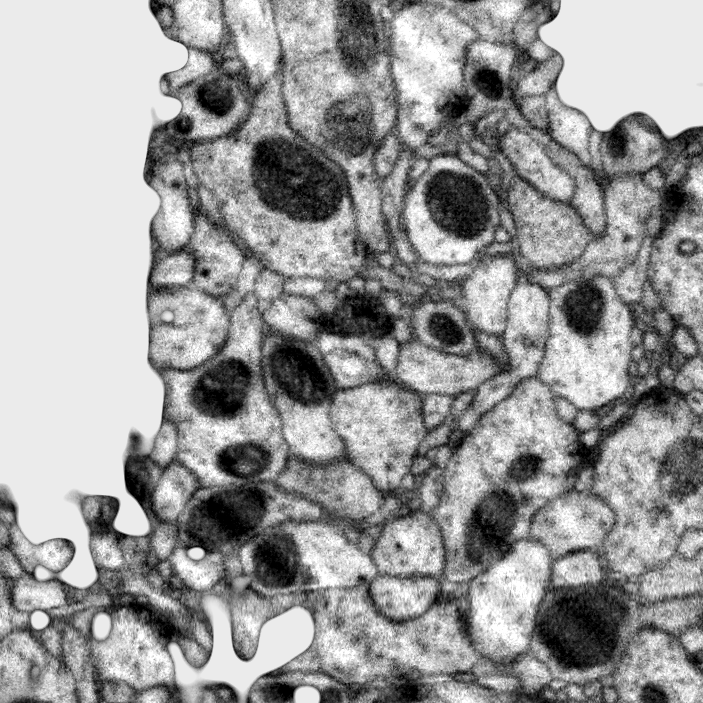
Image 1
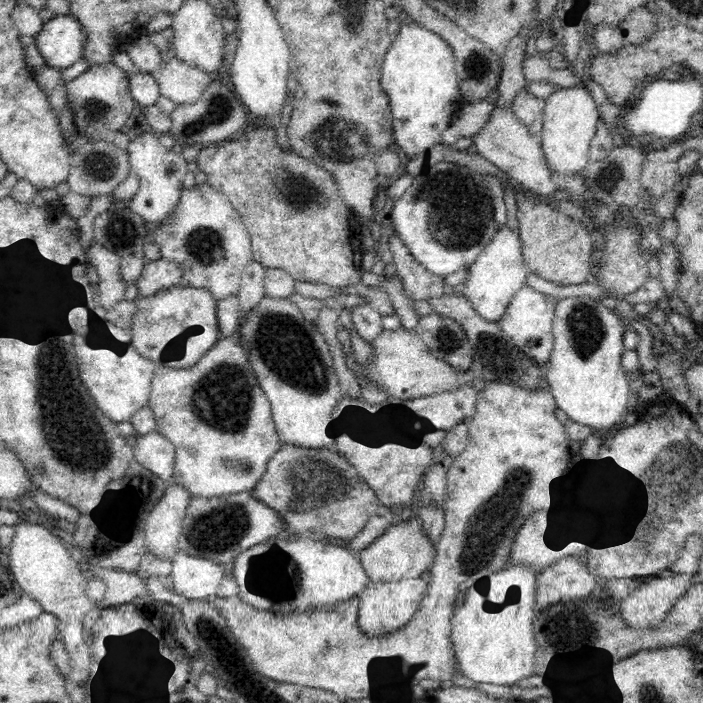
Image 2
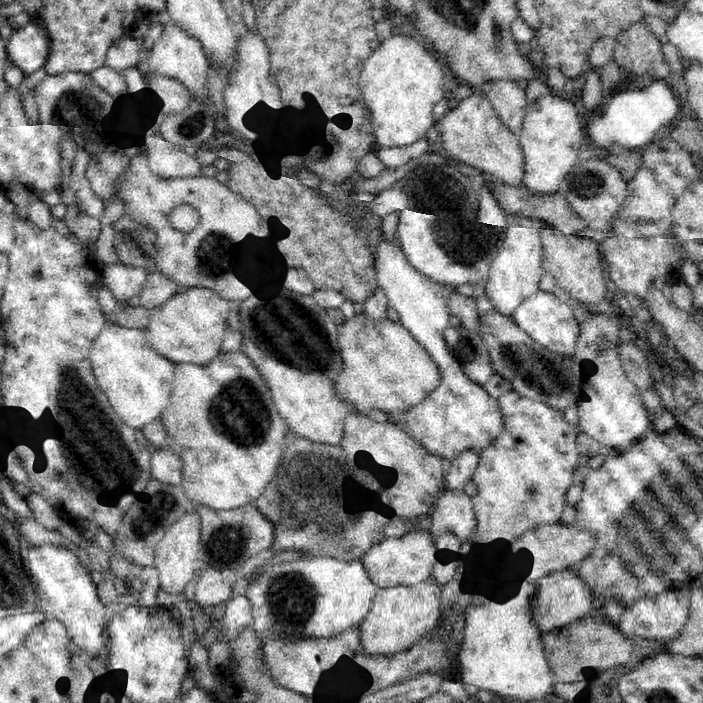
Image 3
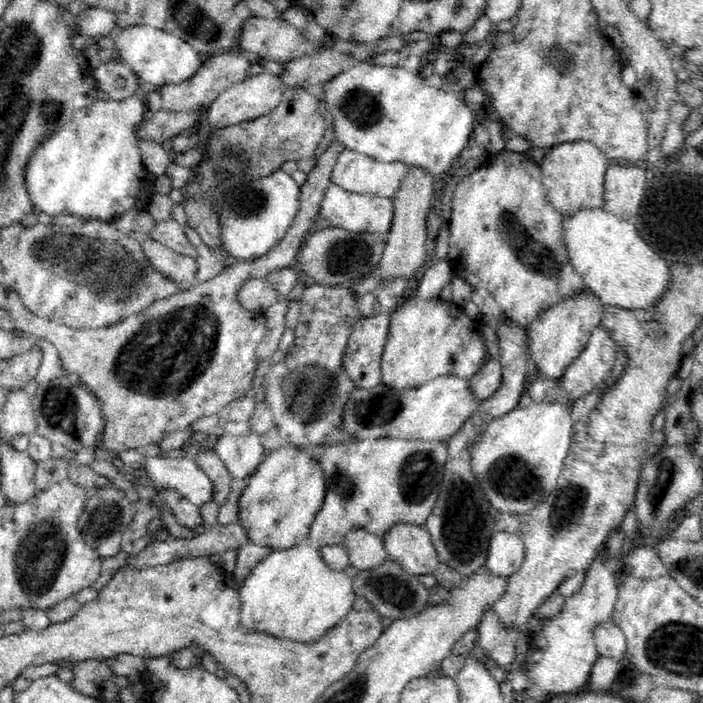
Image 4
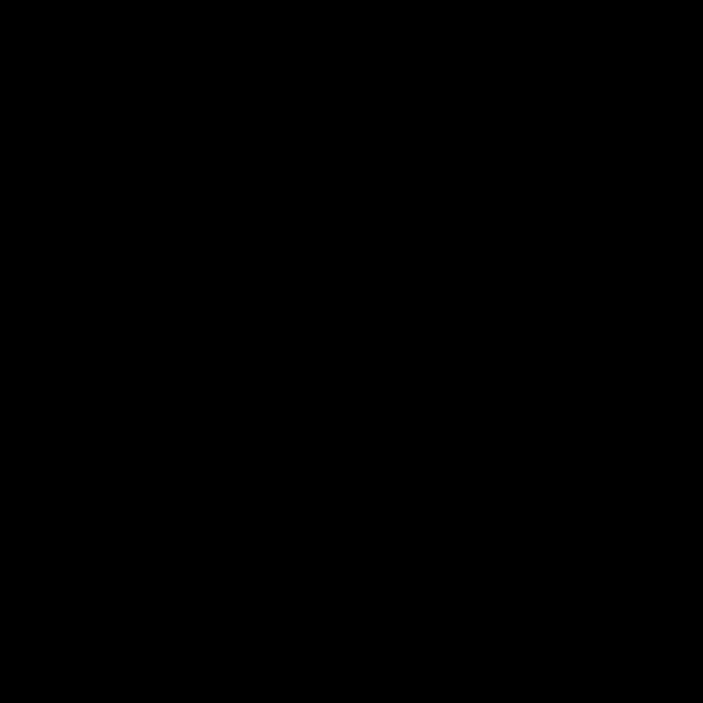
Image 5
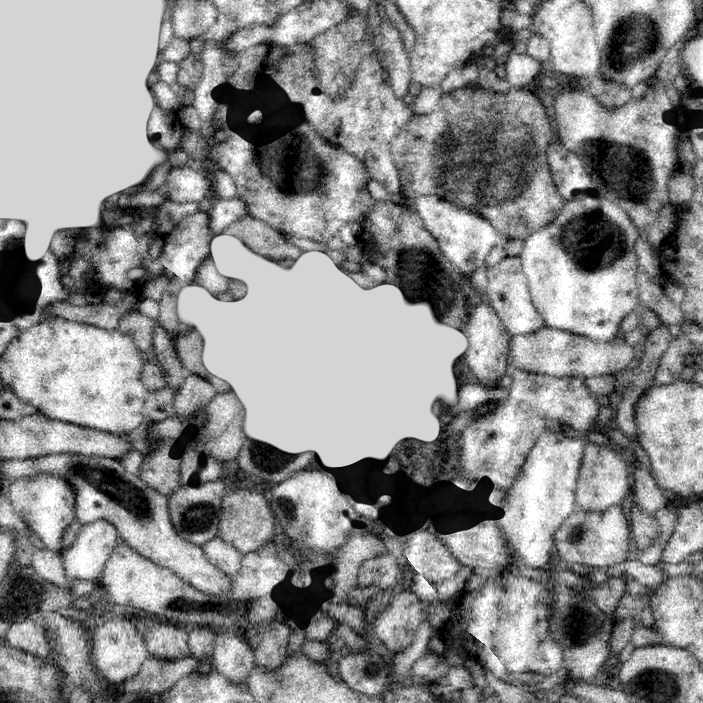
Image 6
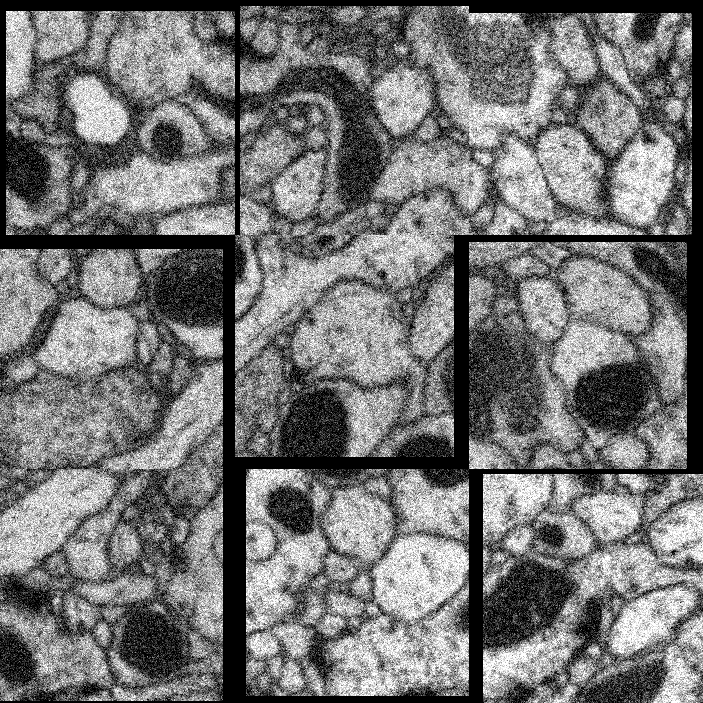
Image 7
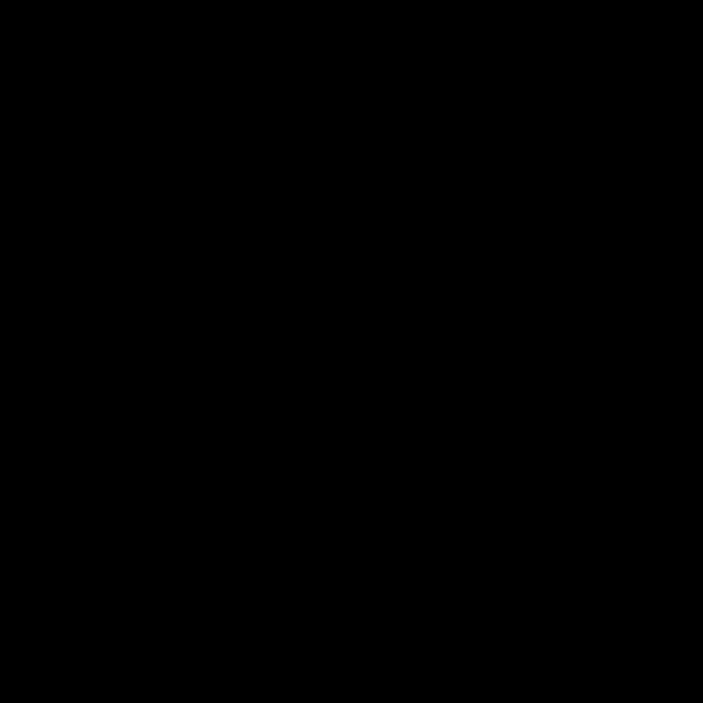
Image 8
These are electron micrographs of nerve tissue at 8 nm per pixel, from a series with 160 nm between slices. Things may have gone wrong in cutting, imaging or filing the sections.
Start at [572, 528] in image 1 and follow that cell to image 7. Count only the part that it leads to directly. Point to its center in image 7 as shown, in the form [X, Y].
[517, 174]

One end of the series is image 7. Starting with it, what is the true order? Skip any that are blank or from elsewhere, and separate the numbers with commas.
7, 3, 2, 1, 4, 6

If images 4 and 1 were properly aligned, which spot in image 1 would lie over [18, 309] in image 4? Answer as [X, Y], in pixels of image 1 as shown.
[291, 21]

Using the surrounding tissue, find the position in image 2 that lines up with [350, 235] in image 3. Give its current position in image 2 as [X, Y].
[334, 233]

